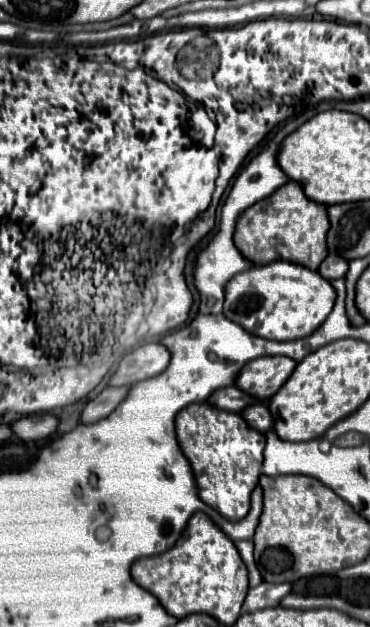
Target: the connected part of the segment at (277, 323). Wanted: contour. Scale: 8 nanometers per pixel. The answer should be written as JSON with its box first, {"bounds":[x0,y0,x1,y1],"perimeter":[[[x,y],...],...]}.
{"bounds":[223,261,335,341],"perimeter":[[[273,261],[237,273],[225,287],[223,315],[263,339],[291,341],[311,335],[335,305],[335,289],[317,271],[291,261]]]}

